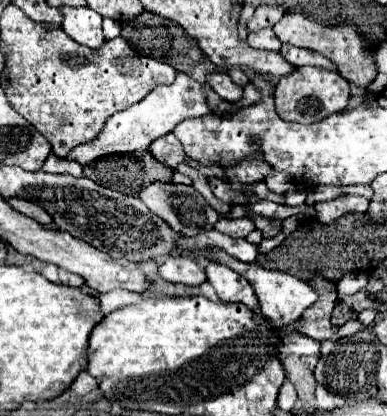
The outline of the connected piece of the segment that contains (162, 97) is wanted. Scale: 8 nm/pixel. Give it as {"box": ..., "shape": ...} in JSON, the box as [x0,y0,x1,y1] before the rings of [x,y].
{"box":[67,72,209,166],"shape":[[[179,72],[173,84],[155,88],[141,102],[133,104],[131,108],[127,108],[123,112],[113,114],[107,120],[107,124],[101,130],[101,134],[93,142],[87,142],[87,144],[81,144],[81,146],[73,148],[67,154],[67,160],[75,160],[81,166],[87,166],[93,160],[97,160],[99,156],[129,154],[129,152],[137,152],[137,150],[147,150],[149,144],[155,138],[165,136],[167,132],[171,132],[181,120],[185,120],[185,118],[199,118],[199,116],[203,116],[207,112],[209,112],[209,106],[205,104],[205,96],[201,96],[201,84],[195,82],[191,76]]]}

